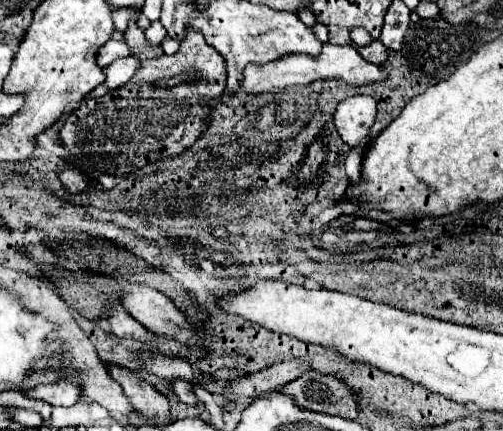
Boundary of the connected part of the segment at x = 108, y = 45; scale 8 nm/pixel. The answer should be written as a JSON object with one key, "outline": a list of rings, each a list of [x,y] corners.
{"outline":[[[111,40],[111,42],[105,42],[103,48],[99,50],[99,66],[107,68],[113,60],[123,58],[123,56],[129,56],[129,46],[127,46],[125,40]]]}

